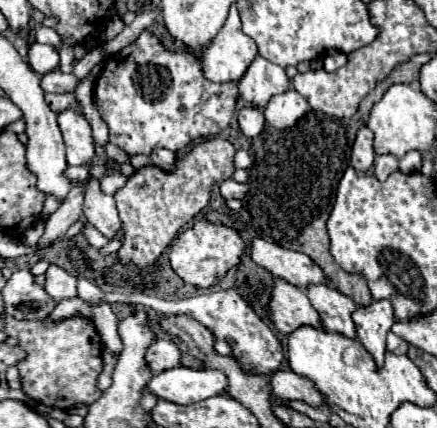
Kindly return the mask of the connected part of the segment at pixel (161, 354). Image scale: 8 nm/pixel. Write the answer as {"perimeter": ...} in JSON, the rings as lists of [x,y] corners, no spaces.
{"perimeter":[[[170,339],[154,341],[146,351],[146,363],[152,369],[152,373],[162,373],[180,365],[180,351]]]}

